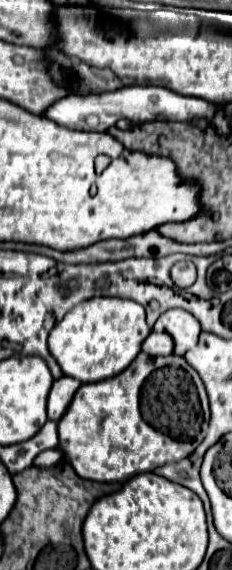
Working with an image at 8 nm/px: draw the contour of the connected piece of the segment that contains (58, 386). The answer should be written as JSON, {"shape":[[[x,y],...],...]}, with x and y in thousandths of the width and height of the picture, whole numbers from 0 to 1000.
{"shape":[[[267,661],[267,665],[233,668],[224,686],[207,693],[207,735],[216,739],[241,742],[267,735],[267,728],[284,725],[293,711],[310,707],[310,696],[345,675],[353,672],[319,661]]]}

